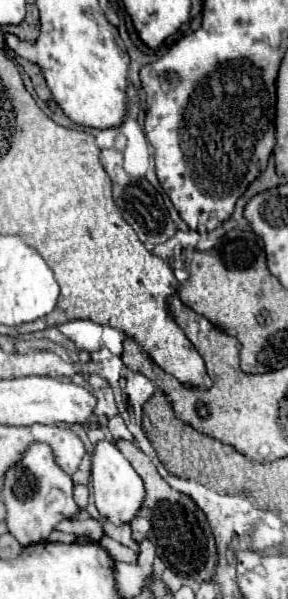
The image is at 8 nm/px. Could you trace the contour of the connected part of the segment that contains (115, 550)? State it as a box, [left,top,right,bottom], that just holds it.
[99,537,137,563]

